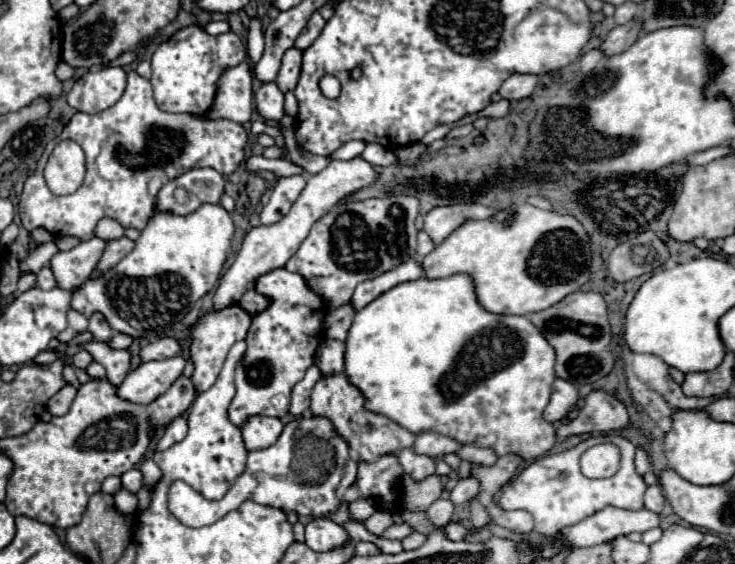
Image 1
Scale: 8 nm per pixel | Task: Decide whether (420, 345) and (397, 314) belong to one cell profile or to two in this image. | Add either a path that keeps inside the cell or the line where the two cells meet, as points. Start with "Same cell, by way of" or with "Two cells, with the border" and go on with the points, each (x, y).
Same cell, by way of (408, 328)

